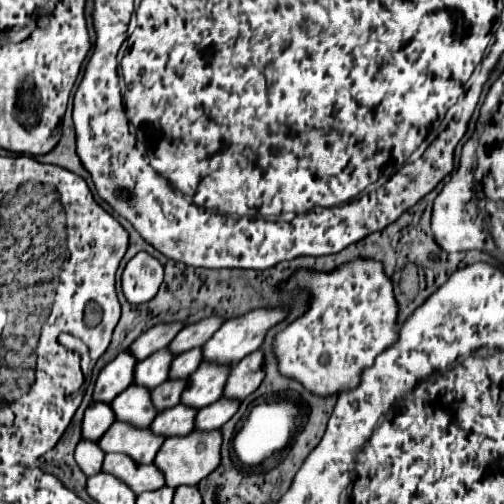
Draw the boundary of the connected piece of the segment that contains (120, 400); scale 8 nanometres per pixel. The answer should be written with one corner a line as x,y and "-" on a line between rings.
131,385
113,399
113,411
119,421
135,427
149,427
157,417
157,409
151,401
151,391
139,385

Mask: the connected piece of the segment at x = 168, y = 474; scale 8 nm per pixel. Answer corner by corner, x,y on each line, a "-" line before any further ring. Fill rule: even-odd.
215,429
215,431
191,431
191,433
181,435
181,437
167,437
165,443
161,445
157,457
155,457
155,465
165,475
165,481
167,481
165,485
167,487
197,485
213,469
219,467
219,463
221,463
221,443
223,443
221,429

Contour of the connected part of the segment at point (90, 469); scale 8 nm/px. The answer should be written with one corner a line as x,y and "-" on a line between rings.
83,439
77,449
75,449
75,461
79,463
79,467
83,469
83,473
87,477
95,475
101,471
101,465
103,465
103,449
99,447
99,443
95,441
89,441
89,439

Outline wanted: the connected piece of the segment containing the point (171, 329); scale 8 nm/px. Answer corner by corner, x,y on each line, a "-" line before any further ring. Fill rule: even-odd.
181,321
155,325
155,327
151,327
149,331
145,331
129,349
131,349
131,353
133,353
139,361
141,361
141,359
147,359
151,353
167,347
181,329
183,329
183,323
181,323

